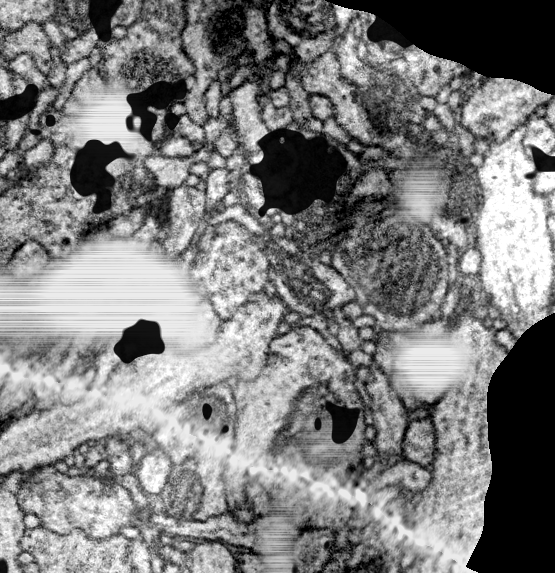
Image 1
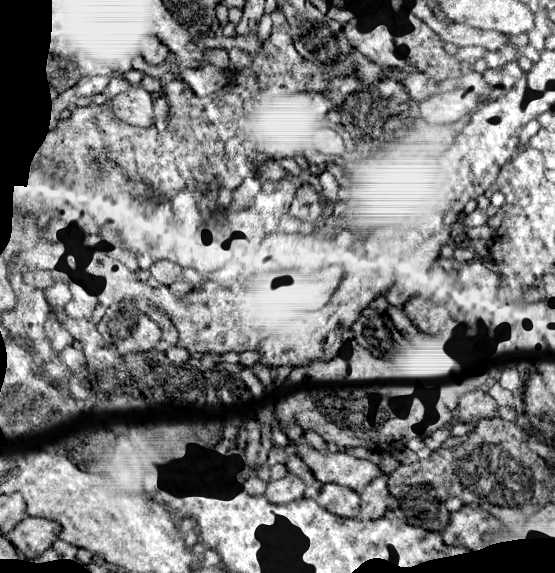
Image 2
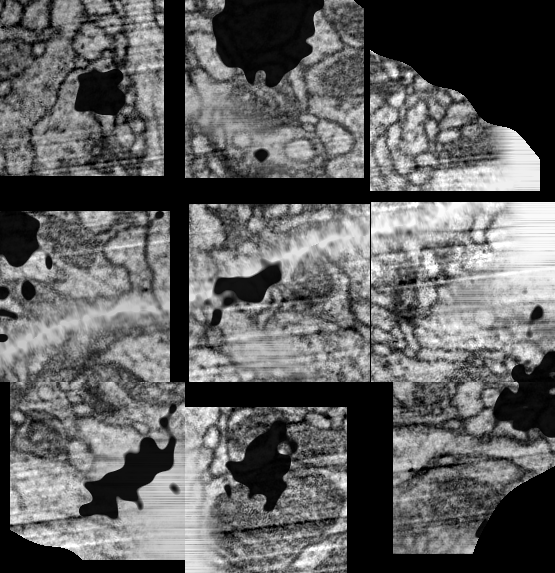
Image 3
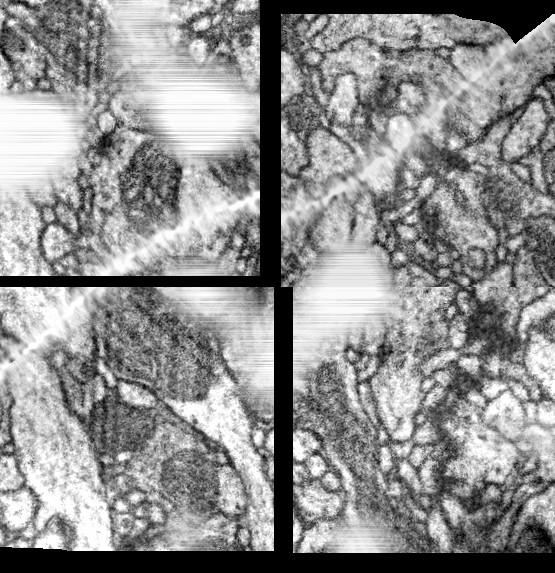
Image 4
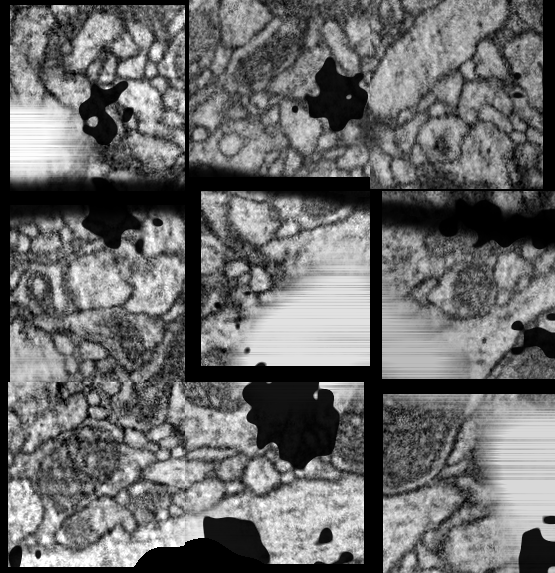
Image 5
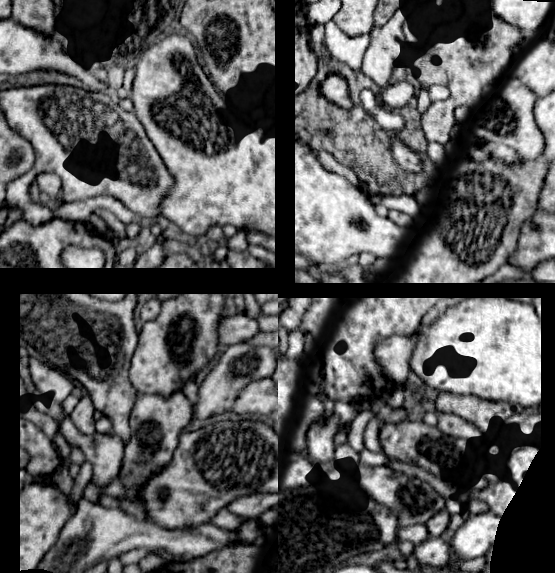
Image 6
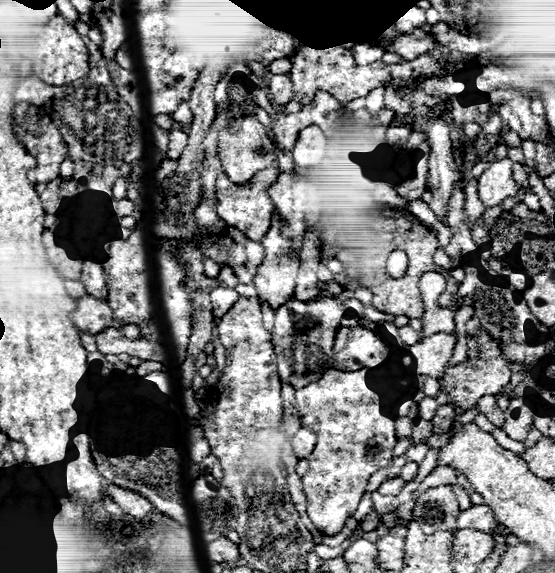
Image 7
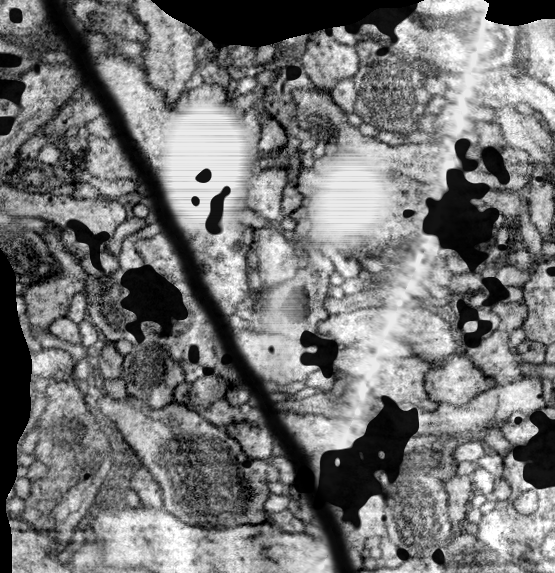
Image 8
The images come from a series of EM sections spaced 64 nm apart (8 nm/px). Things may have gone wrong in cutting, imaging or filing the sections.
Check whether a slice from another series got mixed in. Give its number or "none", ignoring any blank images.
6

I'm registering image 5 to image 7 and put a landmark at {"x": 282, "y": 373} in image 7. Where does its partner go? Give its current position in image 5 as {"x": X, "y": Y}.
{"x": 334, "y": 216}

